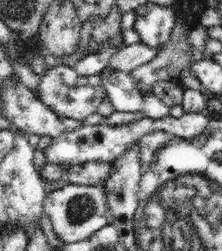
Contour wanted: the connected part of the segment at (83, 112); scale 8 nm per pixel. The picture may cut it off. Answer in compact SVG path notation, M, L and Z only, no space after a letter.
M66 65L49 68L41 76L37 96L57 117L77 121L83 121L91 114L98 113L99 106L106 97L102 78L99 74L80 76L74 68Z

